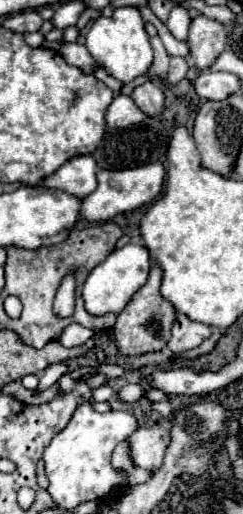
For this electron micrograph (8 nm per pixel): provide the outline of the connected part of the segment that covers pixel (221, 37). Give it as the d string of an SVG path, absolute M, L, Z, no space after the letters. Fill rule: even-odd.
M197 16L189 26L189 60L199 70L209 70L227 46L227 30L221 22L207 16Z

